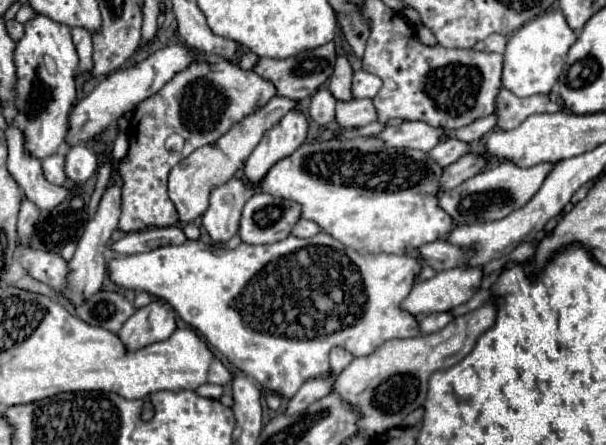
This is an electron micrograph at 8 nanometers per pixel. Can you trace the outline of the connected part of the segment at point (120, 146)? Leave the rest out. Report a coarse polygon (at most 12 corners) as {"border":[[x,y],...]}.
{"border":[[118,134],[112,146],[112,160],[128,154],[126,134]]}

